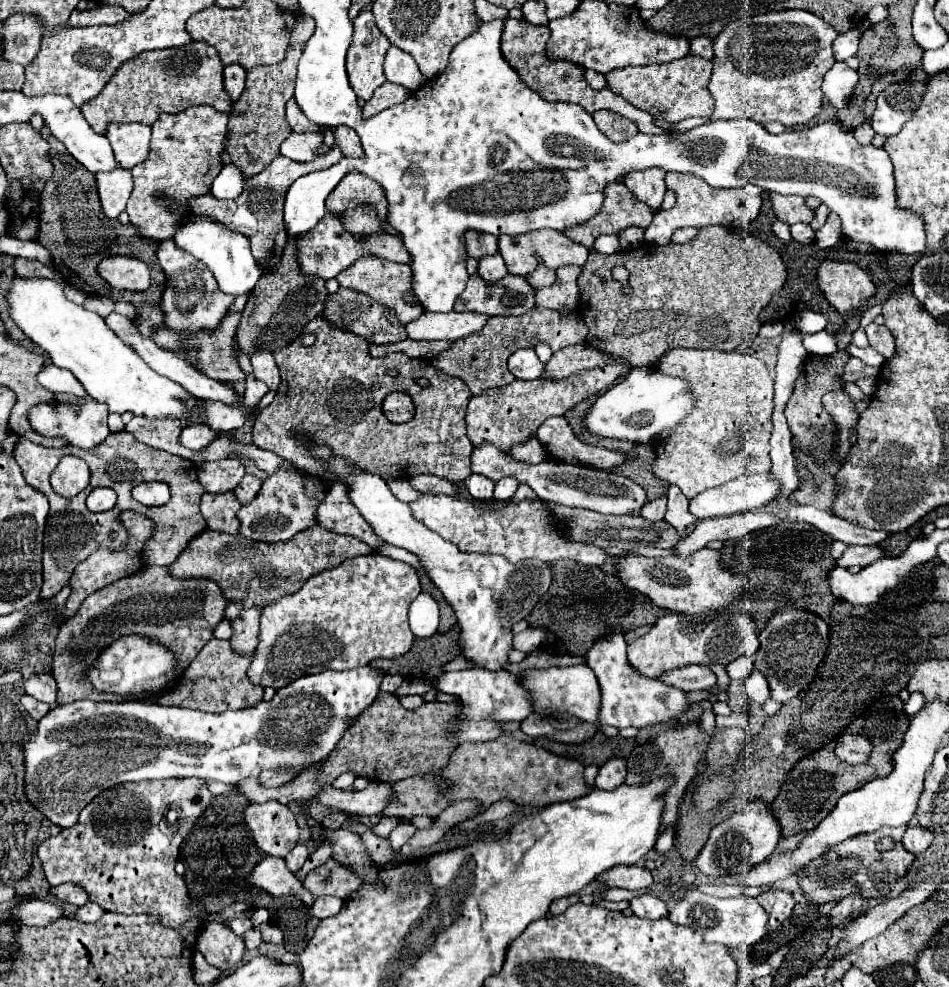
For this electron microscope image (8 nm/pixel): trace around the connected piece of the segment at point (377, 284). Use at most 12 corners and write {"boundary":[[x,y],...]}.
{"boundary":[[365,257],[341,271],[339,285],[395,309],[403,325],[423,313],[403,299],[411,269]]}

